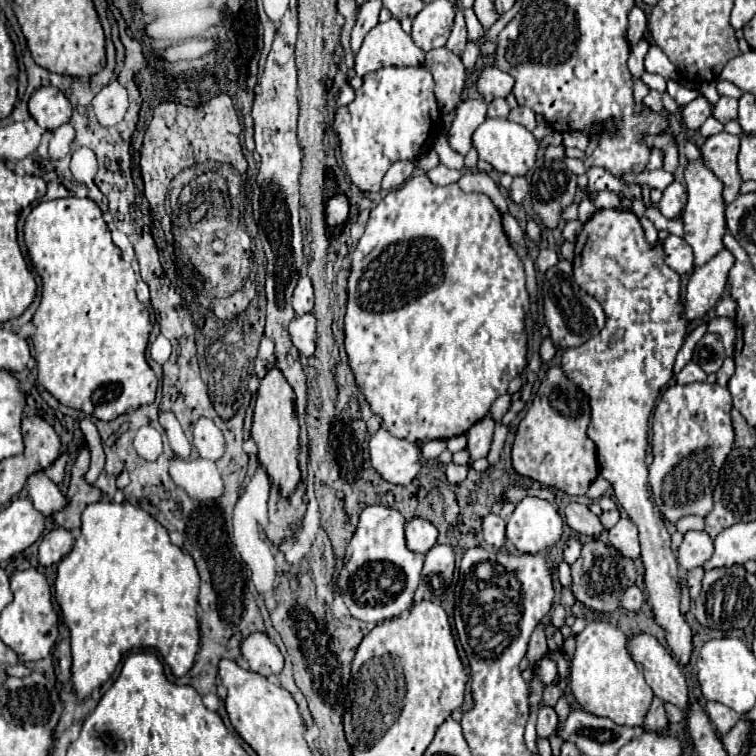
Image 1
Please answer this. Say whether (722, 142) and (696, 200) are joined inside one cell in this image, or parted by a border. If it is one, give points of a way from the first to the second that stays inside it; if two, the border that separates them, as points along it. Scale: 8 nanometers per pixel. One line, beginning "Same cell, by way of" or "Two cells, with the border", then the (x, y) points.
Two cells, with the border (701, 158), (703, 158), (705, 165), (723, 183), (722, 196), (726, 205)

